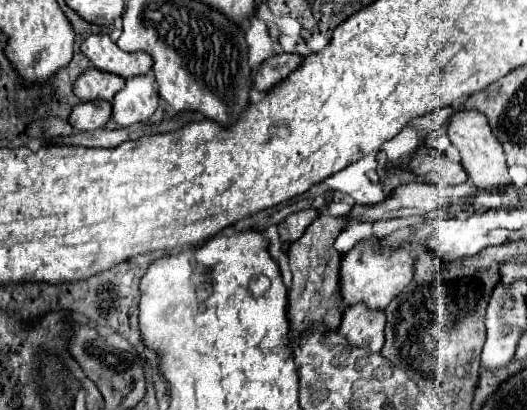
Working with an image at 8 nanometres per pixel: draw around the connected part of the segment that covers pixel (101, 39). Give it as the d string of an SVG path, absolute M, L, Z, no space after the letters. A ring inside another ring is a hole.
M93 34L81 44L81 52L89 62L103 70L117 74L121 78L133 78L147 74L153 66L153 60L145 52L123 52L107 34Z

